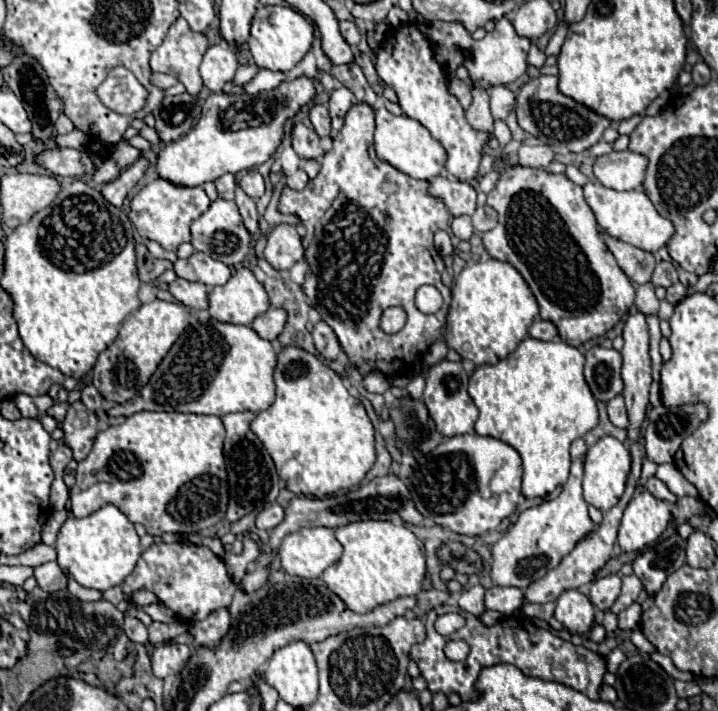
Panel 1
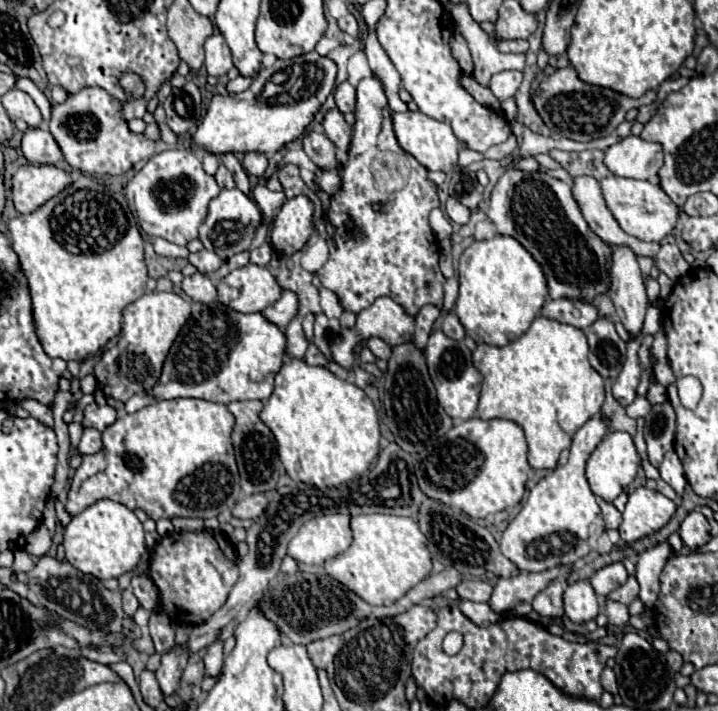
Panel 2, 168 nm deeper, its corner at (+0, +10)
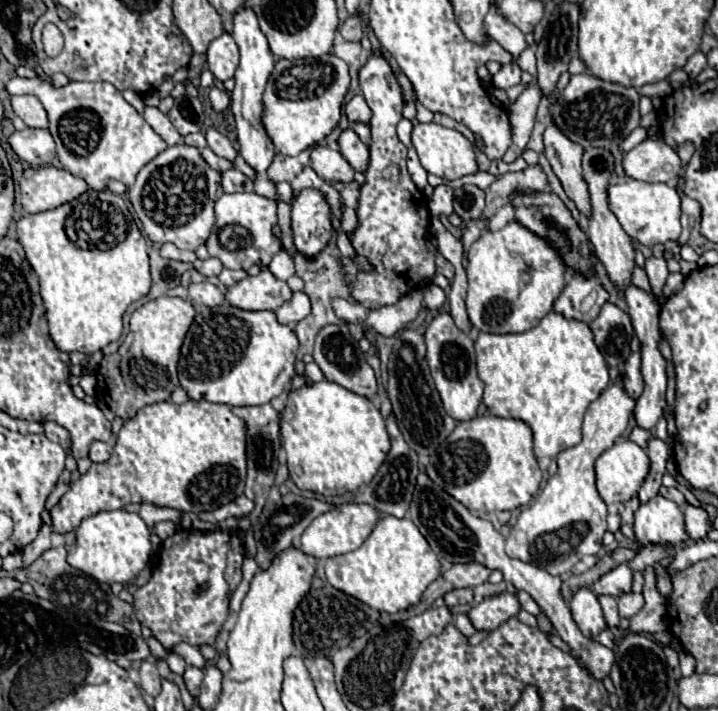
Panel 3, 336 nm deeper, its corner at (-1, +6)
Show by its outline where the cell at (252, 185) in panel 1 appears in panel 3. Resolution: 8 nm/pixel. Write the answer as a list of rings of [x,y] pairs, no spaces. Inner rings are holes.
[[[240,8],[234,14],[234,30],[232,36],[240,48],[240,64],[236,68],[234,80],[236,86],[232,90],[232,112],[234,112],[234,120],[236,120],[236,134],[238,134],[238,142],[240,142],[240,152],[244,156],[244,160],[258,172],[258,174],[266,174],[268,166],[272,164],[274,156],[276,156],[276,148],[272,146],[272,140],[268,138],[266,130],[264,130],[264,102],[262,102],[262,94],[266,88],[266,82],[274,70],[274,54],[268,46],[266,36],[262,34],[258,20],[254,16],[254,12],[250,8]]]

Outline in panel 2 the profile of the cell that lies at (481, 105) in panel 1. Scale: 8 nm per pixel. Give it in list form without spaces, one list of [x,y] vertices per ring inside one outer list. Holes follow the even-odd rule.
[[[451,4],[449,16],[453,20],[453,26],[469,44],[471,56],[473,56],[473,78],[487,86],[491,76],[501,70],[523,70],[525,66],[525,54],[501,54],[491,42],[489,34],[485,34],[479,24],[471,18],[465,4]]]

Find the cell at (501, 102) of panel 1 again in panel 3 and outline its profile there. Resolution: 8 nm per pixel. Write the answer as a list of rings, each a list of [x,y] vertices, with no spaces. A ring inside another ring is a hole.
[[[510,62],[510,64],[504,64],[496,74],[494,74],[494,86],[496,88],[510,88],[510,86],[516,86],[520,82],[520,74],[522,70],[518,68],[516,62]]]

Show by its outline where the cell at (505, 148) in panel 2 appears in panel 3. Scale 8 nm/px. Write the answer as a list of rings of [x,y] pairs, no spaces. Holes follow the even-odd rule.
[[[534,84],[526,88],[518,100],[510,106],[510,124],[512,124],[512,146],[504,154],[504,162],[514,162],[518,156],[522,156],[526,142],[530,140],[536,110],[540,104],[540,88]]]

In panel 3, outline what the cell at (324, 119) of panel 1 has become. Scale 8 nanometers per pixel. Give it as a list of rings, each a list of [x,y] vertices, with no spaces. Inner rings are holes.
[[[344,130],[338,138],[338,144],[342,156],[356,172],[364,172],[368,168],[368,146],[356,136],[354,130]]]

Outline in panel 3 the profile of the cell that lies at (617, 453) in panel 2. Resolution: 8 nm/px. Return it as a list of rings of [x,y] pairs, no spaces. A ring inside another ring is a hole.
[[[618,440],[596,460],[596,484],[606,504],[628,502],[648,476],[650,460],[632,440]]]

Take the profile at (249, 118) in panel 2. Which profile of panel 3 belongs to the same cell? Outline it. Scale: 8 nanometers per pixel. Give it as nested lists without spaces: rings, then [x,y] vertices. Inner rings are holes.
[[[334,54],[314,60],[280,60],[264,92],[264,126],[278,152],[296,156],[324,140],[340,122],[344,96],[350,88],[348,64]]]

